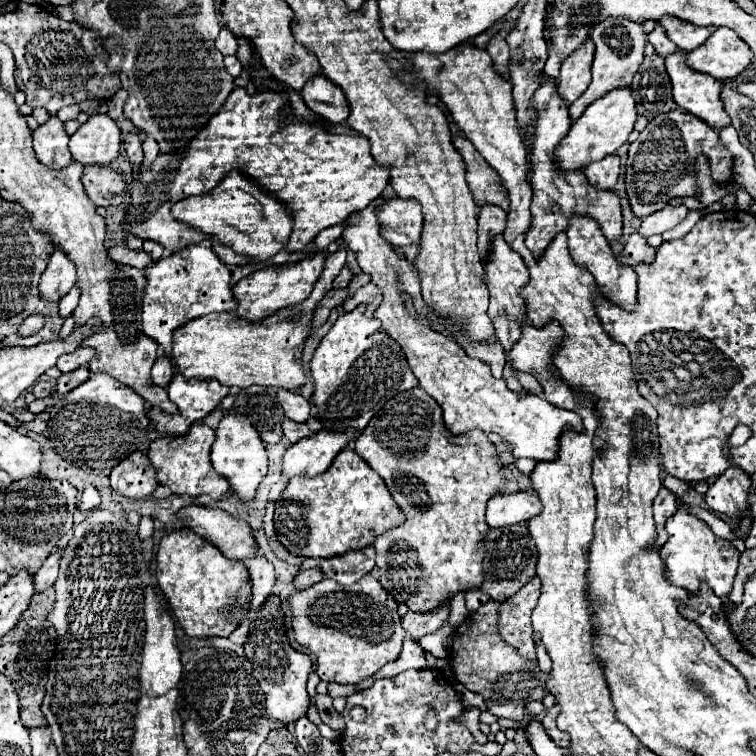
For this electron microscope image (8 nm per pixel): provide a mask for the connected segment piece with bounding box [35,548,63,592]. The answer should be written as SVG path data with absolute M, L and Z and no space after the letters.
M57 548L45 562L43 566L35 572L35 592L47 590L49 586L55 584L57 576L59 576L59 562L61 562L61 548Z

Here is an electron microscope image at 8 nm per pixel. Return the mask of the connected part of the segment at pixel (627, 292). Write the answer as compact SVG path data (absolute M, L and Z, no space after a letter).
M573 216L569 220L567 236L569 236L569 252L571 252L573 260L577 264L585 266L595 276L599 292L603 296L607 296L611 302L615 302L617 306L621 306L625 310L635 310L635 304L637 304L637 276L635 276L633 268L621 264L615 258L615 254L613 254L609 242L605 240L597 220L593 220L589 216Z

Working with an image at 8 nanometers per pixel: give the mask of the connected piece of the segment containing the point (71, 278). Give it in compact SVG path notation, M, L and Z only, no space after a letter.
M55 250L43 276L39 282L39 292L45 300L59 300L63 298L71 286L77 282L77 268L71 264L71 260L61 252Z

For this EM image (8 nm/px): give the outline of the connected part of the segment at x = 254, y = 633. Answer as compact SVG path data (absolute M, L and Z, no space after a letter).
M271 594L265 600L265 606L261 606L261 610L257 612L257 618L251 622L251 634L247 636L247 642L245 642L245 656L251 660L253 676L263 688L265 708L271 720L281 720L289 724L307 714L309 694L305 690L305 684L307 684L307 676L313 664L307 654L297 652L289 644L287 630L285 630L283 602L277 594Z

